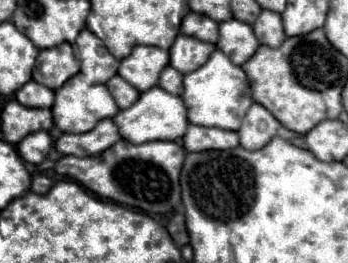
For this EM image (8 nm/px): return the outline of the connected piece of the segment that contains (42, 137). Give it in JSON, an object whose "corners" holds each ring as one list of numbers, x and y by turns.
{"corners":[[47,131,31,133,17,145,21,159,27,163,41,163,47,157,49,149,51,149,51,135]]}

